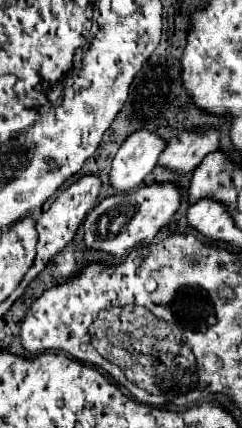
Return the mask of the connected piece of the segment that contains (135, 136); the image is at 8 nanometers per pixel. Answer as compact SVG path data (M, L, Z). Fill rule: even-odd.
M133 131L127 137L127 141L119 147L113 159L111 185L115 187L115 191L123 193L133 187L139 187L155 169L165 145L167 141L157 131Z

